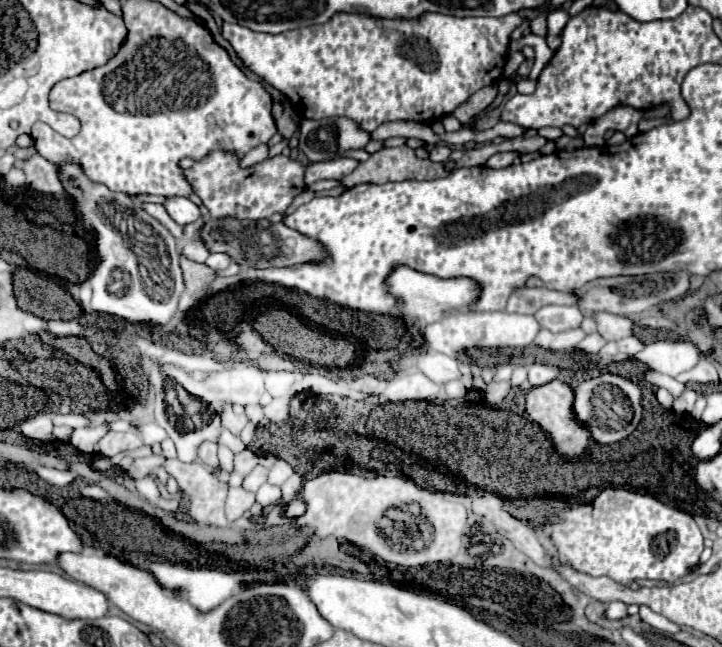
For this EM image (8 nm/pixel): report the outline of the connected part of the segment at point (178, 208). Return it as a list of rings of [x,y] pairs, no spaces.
[[[167,197],[163,207],[169,213],[169,217],[179,225],[187,225],[199,219],[199,207],[187,197]]]

